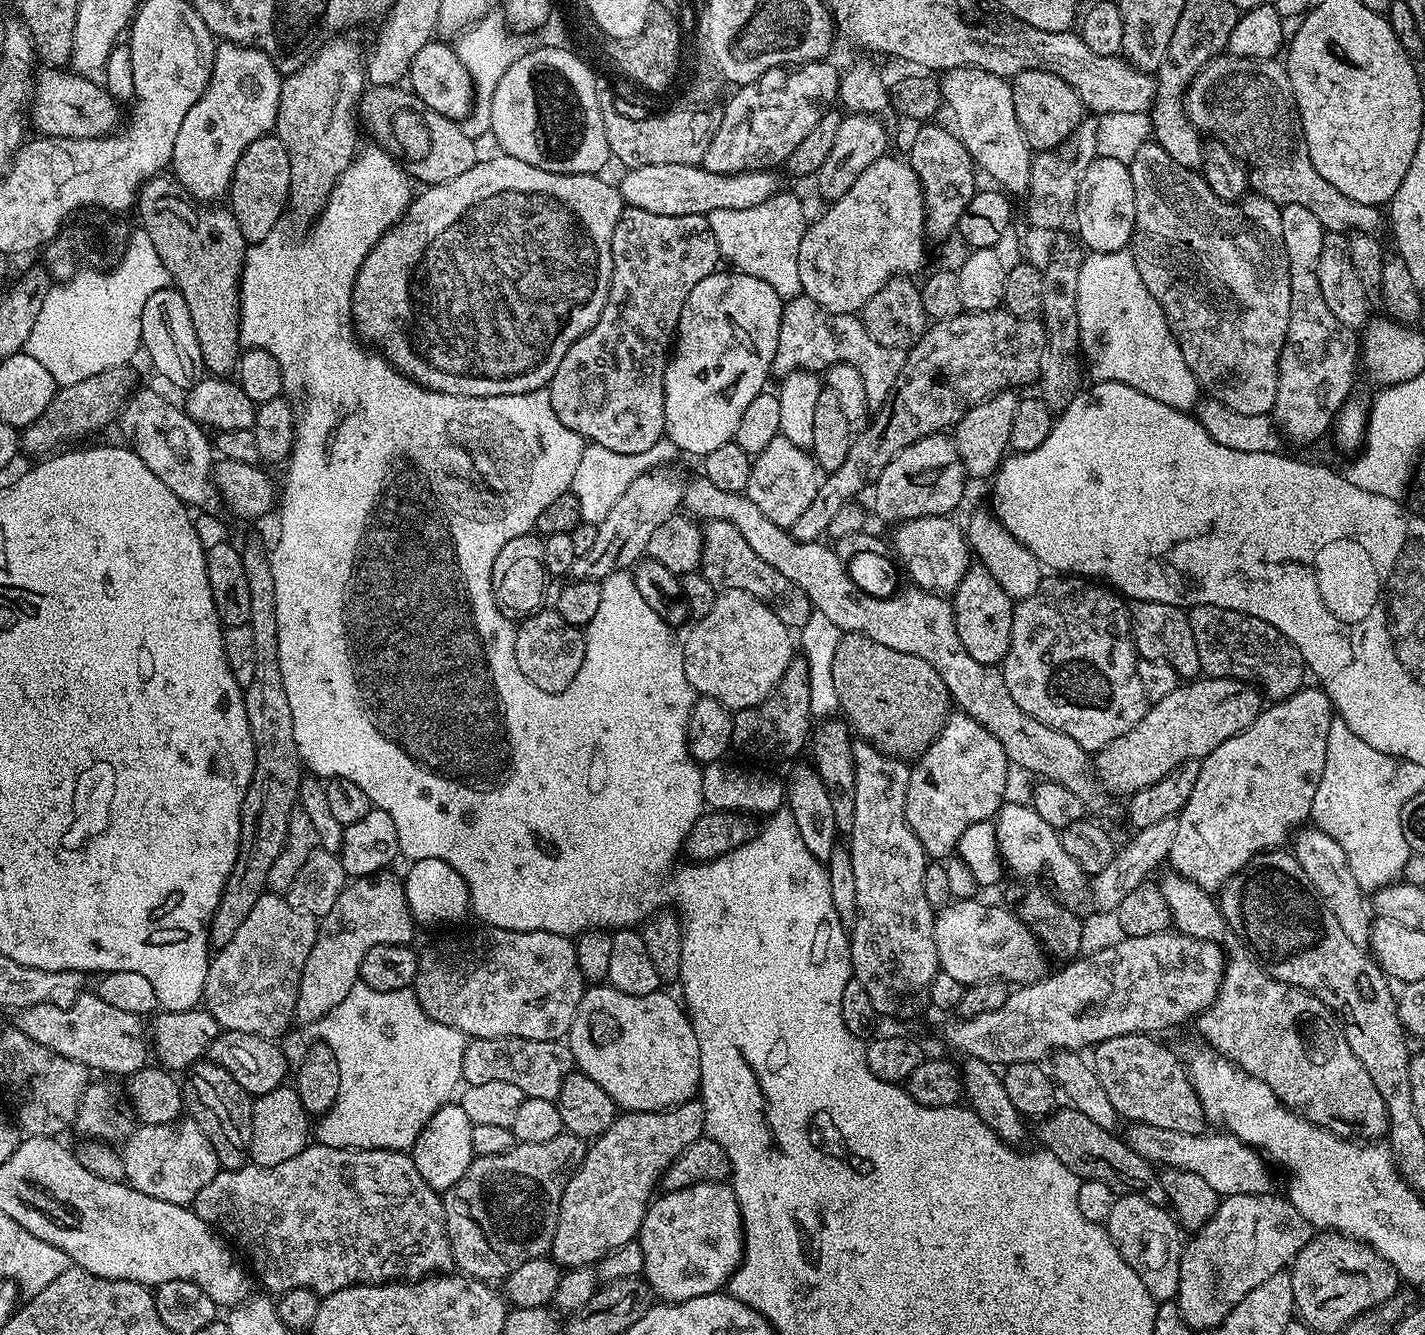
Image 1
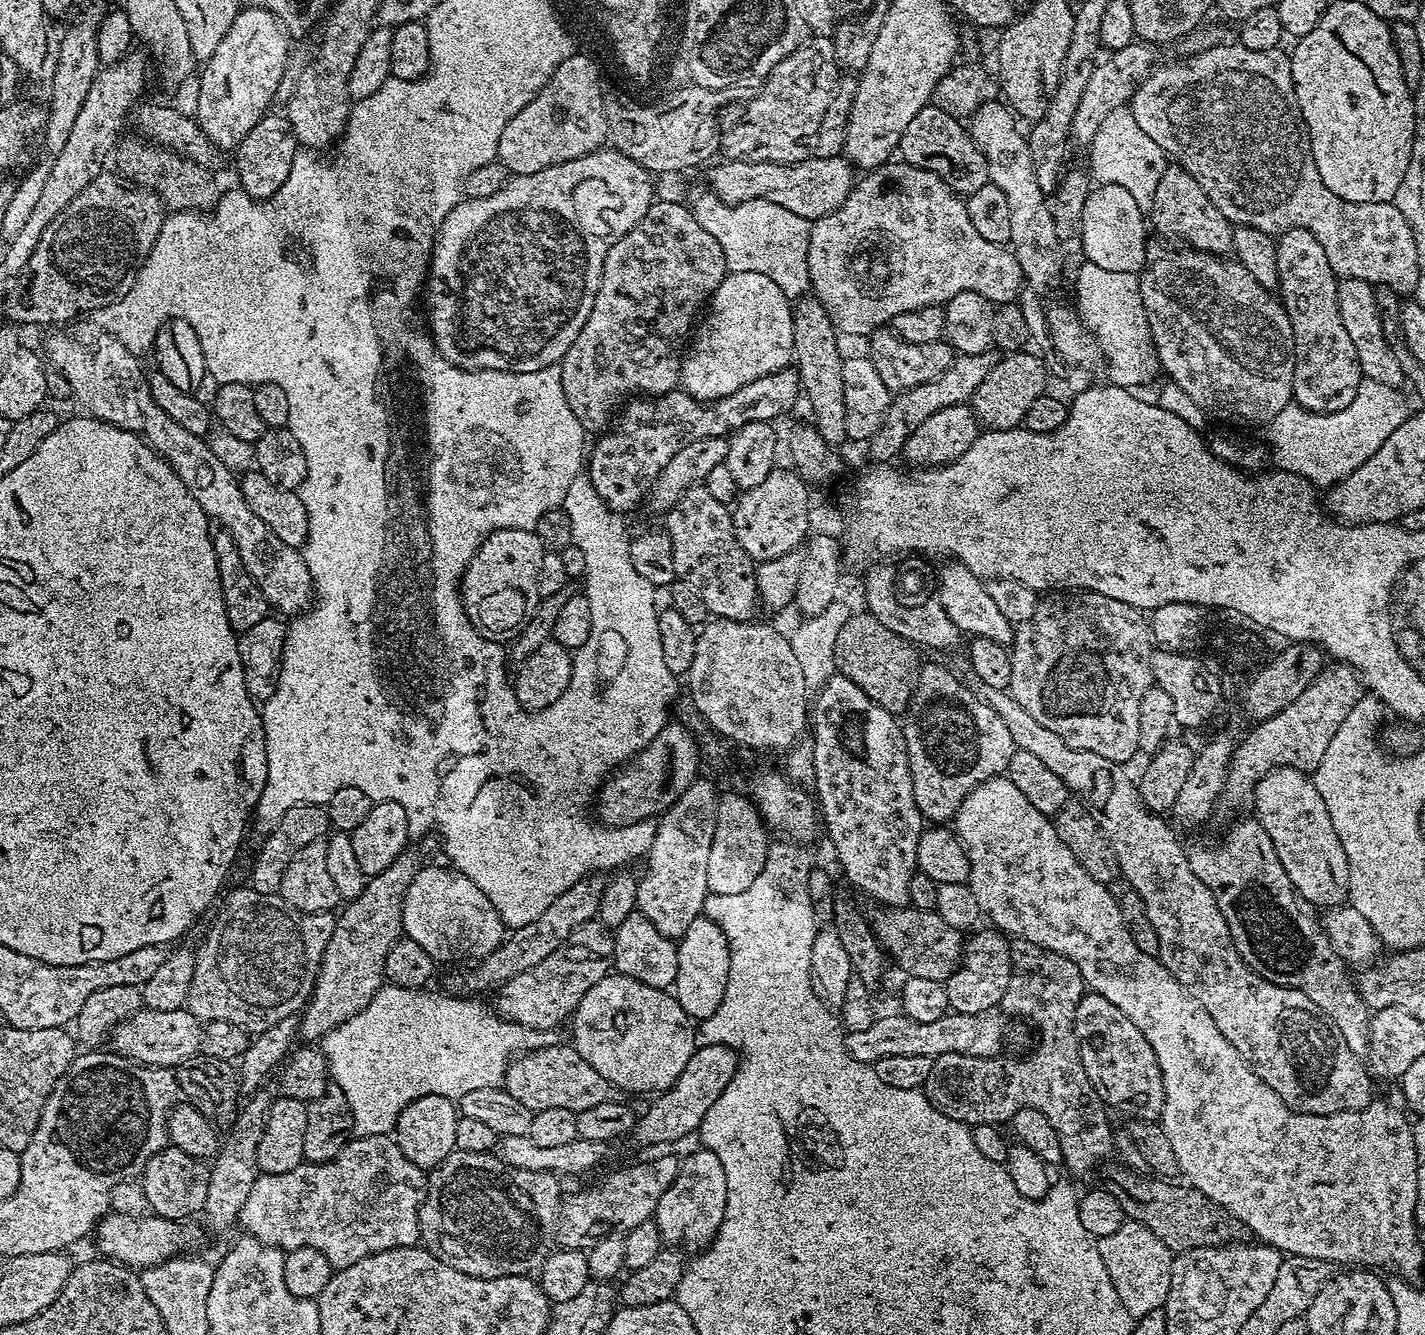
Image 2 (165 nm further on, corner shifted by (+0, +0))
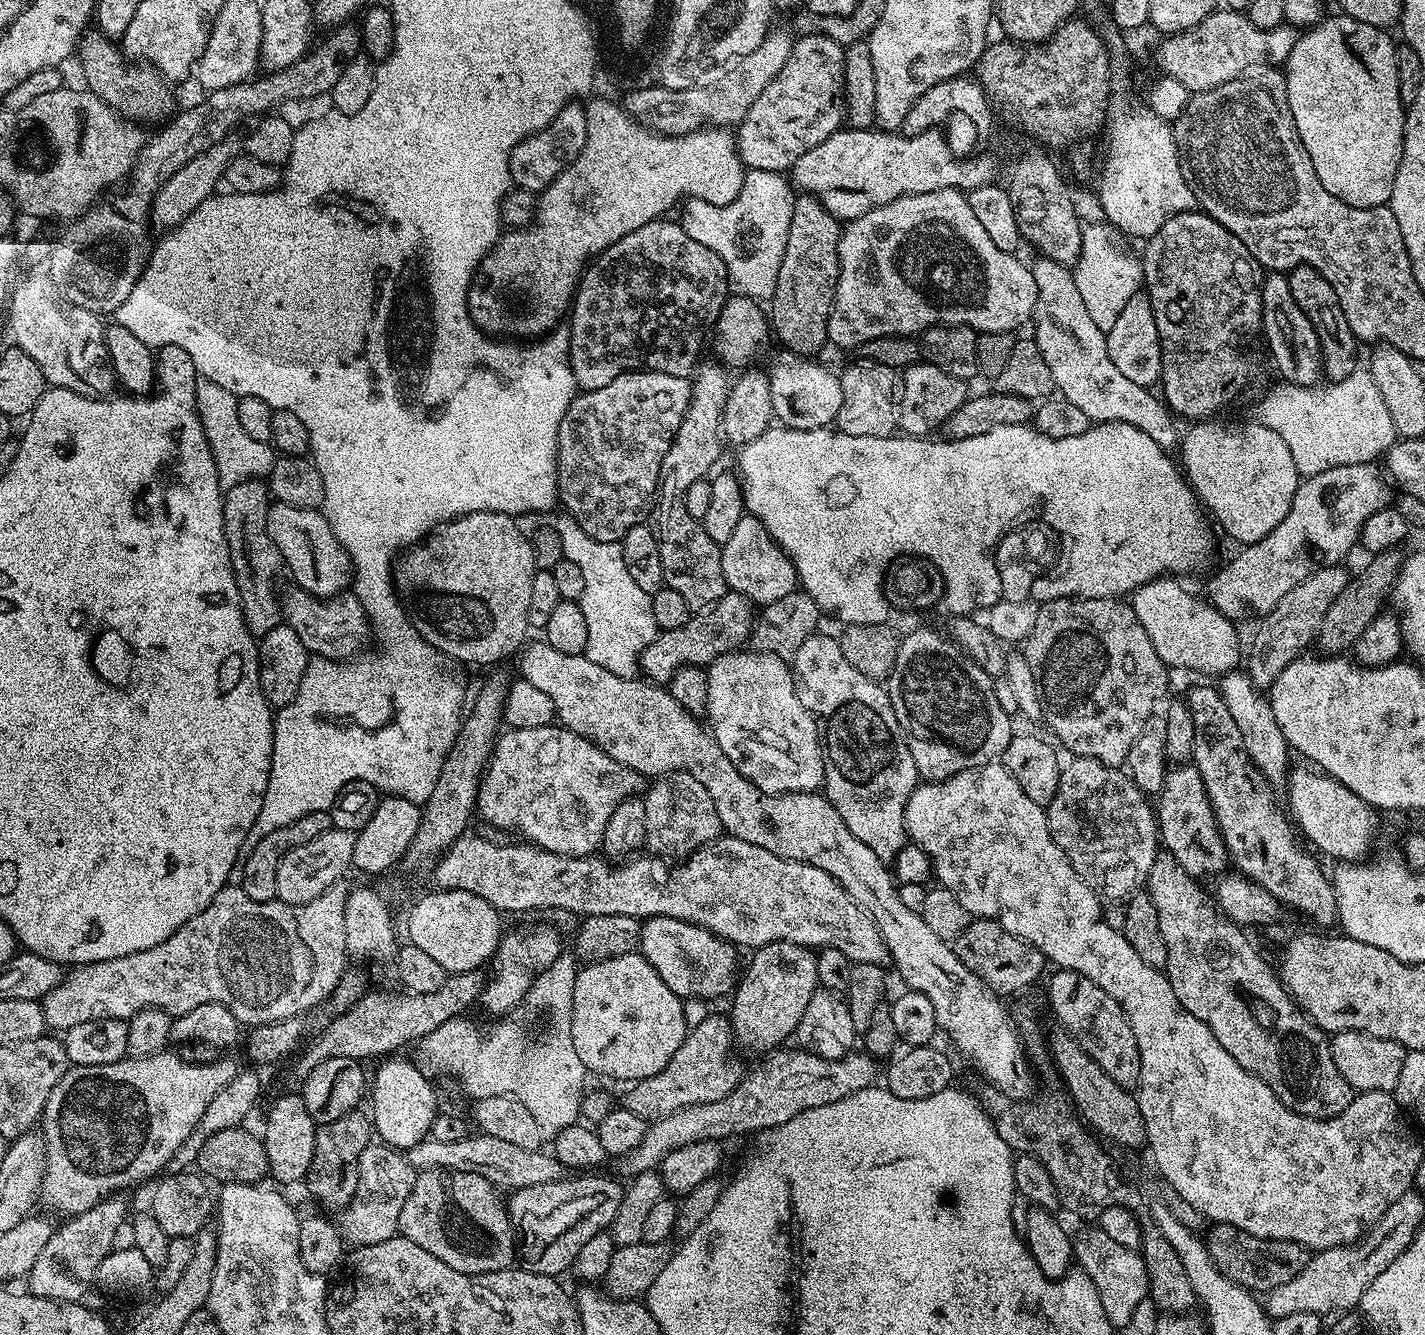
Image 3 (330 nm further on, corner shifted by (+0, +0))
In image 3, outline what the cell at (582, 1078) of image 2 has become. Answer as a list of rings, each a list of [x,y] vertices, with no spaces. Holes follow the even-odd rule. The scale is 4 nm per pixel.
[[[708,1015],[704,1022],[688,1029],[682,1046],[674,1050],[674,1058],[670,1058],[670,1062],[666,1062],[658,1074],[629,1083],[625,1087],[628,1089],[624,1092],[622,1106],[630,1110],[630,1114],[638,1114],[638,1118],[651,1122],[661,1120],[663,1116],[674,1114],[686,1106],[698,1106],[724,1098],[746,1075],[746,1067],[732,1053],[732,1048],[734,1049],[734,1037],[729,1017]]]

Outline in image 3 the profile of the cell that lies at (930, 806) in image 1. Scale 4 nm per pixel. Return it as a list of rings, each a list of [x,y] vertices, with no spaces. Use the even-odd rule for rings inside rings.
[[[916,628],[908,637],[905,635],[898,646],[898,658],[894,658],[894,670],[888,676],[886,687],[888,697],[890,698],[890,706],[894,706],[894,714],[900,723],[900,731],[903,732],[904,738],[908,742],[910,754],[914,758],[914,766],[916,767],[917,773],[919,773],[925,781],[945,780],[954,774],[958,774],[962,770],[970,770],[971,768],[982,766],[983,764],[993,763],[997,758],[1003,757],[1006,746],[1013,738],[1013,717],[1006,710],[1002,710],[1002,706],[998,706],[993,677],[988,676],[988,674],[982,670],[982,667],[976,665],[972,661],[971,656],[965,655],[963,649],[961,649],[955,641],[945,635],[943,631],[940,633],[935,632],[932,628]]]

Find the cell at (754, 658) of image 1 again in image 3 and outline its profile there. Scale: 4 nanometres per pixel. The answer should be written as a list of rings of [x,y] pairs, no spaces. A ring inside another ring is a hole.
[[[737,650],[720,656],[713,664],[707,665],[706,671],[707,727],[718,746],[722,746],[722,754],[726,754],[726,758],[738,766],[743,776],[754,782],[758,790],[768,792],[771,796],[780,796],[783,792],[814,792],[823,789],[824,748],[820,744],[816,720],[796,696],[789,661],[765,652]]]

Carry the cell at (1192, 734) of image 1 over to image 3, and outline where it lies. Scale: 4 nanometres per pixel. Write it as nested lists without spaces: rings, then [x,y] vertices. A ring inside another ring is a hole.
[[[1396,550],[1378,552],[1371,557],[1372,560],[1360,573],[1353,575],[1348,584],[1334,598],[1330,610],[1326,610],[1326,618],[1322,618],[1322,626],[1318,626],[1314,644],[1324,654],[1344,654],[1355,645],[1356,640],[1370,626],[1375,616],[1379,616],[1389,599],[1392,588],[1396,585],[1396,579],[1400,577],[1402,563],[1401,553]]]

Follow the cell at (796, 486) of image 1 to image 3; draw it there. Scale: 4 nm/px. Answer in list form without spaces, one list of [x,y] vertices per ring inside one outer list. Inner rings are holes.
[[[746,514],[741,518],[729,540],[720,548],[720,561],[725,585],[751,600],[753,605],[778,602],[778,598],[786,598],[786,594],[797,591],[796,568],[756,516]]]

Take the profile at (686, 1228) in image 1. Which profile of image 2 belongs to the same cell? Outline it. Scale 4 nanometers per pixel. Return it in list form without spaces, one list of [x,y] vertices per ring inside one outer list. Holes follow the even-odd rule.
[[[705,1147],[699,1151],[681,1159],[680,1172],[656,1207],[654,1219],[665,1245],[703,1250],[716,1237],[718,1226],[722,1226],[722,1214],[726,1214],[726,1170],[722,1170],[718,1154]]]

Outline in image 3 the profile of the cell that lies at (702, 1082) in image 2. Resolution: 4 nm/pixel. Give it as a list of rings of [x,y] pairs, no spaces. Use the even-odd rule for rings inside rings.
[[[770,942],[751,953],[748,969],[743,969],[731,993],[730,1023],[735,1043],[752,1052],[771,1053],[779,1049],[784,1039],[795,1033],[810,998],[818,991],[820,983],[817,953],[794,942]]]

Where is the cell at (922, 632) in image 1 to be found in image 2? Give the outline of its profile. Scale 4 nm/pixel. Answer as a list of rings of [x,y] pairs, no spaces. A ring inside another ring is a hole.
[[[984,688],[982,698],[1006,722],[1010,730],[1010,738],[1014,738],[1017,748],[1030,750],[1030,754],[1042,758],[1042,763],[1062,782],[1066,782],[1069,793],[1075,794],[1092,812],[1094,822],[1104,831],[1104,837],[1114,850],[1114,858],[1118,858],[1120,876],[1128,879],[1127,887],[1146,902],[1146,914],[1150,914],[1150,923],[1154,926],[1154,934],[1158,934],[1160,951],[1158,959],[1170,970],[1170,974],[1186,991],[1214,1018],[1214,1026],[1226,1034],[1226,1042],[1242,1054],[1242,1058],[1288,1108],[1296,1112],[1305,1112],[1315,1116],[1338,1114],[1350,1110],[1362,1110],[1372,1103],[1372,1080],[1364,1069],[1365,1061],[1346,1046],[1346,1038],[1338,1034],[1338,1026],[1306,998],[1293,988],[1278,986],[1266,978],[1262,978],[1238,954],[1234,946],[1234,938],[1230,938],[1230,926],[1226,926],[1226,918],[1222,918],[1222,910],[1218,910],[1218,902],[1214,902],[1214,894],[1198,882],[1194,870],[1190,870],[1188,853],[1185,845],[1180,845],[1176,837],[1177,829],[1161,813],[1151,812],[1142,802],[1135,779],[1128,777],[1128,768],[1123,764],[1115,764],[1102,754],[1094,754],[1086,750],[1071,748],[1054,730],[1046,730],[1042,722],[1036,721],[1012,696],[1011,692],[1002,688]]]

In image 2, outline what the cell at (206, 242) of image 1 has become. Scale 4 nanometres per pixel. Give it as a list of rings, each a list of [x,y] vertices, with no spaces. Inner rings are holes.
[[[139,134],[125,135],[114,149],[114,168],[127,180],[156,193],[164,201],[165,209],[177,212],[207,212],[220,201],[222,188],[216,185],[217,177],[210,170],[190,162]]]

